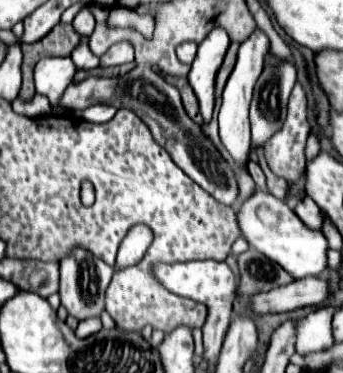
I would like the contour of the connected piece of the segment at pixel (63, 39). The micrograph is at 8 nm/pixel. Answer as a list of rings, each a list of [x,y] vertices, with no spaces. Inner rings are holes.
[[[59,23],[43,39],[21,45],[23,49],[23,87],[19,91],[21,101],[31,101],[31,97],[35,95],[35,85],[33,85],[35,63],[43,57],[69,57],[71,51],[77,47],[79,39],[81,35],[73,29],[73,25]]]

